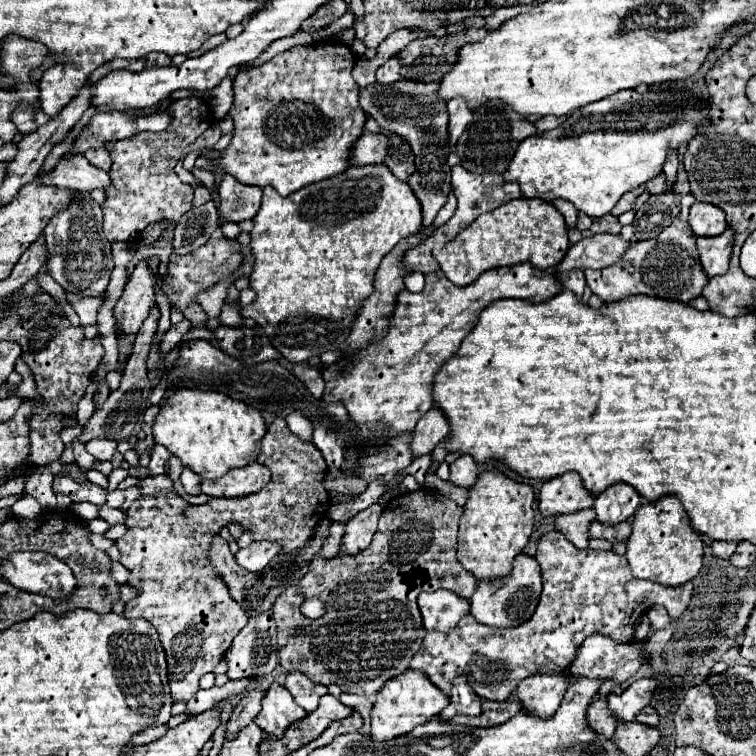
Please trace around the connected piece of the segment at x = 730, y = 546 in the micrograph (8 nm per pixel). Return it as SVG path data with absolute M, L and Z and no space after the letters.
M712 542L712 552L718 556L718 558L730 558L734 554L738 544L734 542Z

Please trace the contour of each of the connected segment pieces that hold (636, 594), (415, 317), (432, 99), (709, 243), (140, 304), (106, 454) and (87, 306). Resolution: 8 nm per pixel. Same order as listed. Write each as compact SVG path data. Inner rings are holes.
M558 530L540 538L536 560L542 568L544 590L534 616L516 628L492 628L466 614L450 634L426 632L420 650L410 660L410 670L418 670L444 694L450 692L456 676L466 676L474 692L484 700L504 702L520 680L532 674L564 672L574 660L578 644L592 634L604 634L626 644L634 638L638 618L648 608L662 604L670 620L680 618L688 608L692 584L682 588L662 588L660 584L632 576L628 560L604 550L578 550Z
M530 262L514 264L514 266L504 266L504 268L494 268L484 272L476 282L468 286L454 286L442 270L428 272L426 276L426 286L420 294L412 294L408 290L402 290L398 296L396 310L392 314L392 324L388 328L388 334L380 340L370 344L364 352L354 356L352 360L346 362L346 368L342 370L340 364L332 364L322 372L322 378L326 382L324 390L324 400L328 404L340 402L344 404L348 416L352 422L370 434L372 444L382 444L402 432L412 432L416 422L432 408L432 378L436 376L438 368L460 348L462 338L476 326L480 312L500 300L500 298L518 298L518 300L530 300L530 302L544 302L550 300L552 296L560 294L564 288L558 282L558 278L546 270L534 268Z
M398 80L392 86L382 84L370 84L366 88L360 88L360 106L366 114L370 114L380 128L388 132L400 134L408 144L412 146L412 152L416 154L416 172L408 178L408 184L412 186L416 198L422 204L424 212L424 226L428 228L434 224L436 214L446 204L448 190L450 190L450 166L448 166L448 154L450 154L450 138L448 138L448 110L446 100L438 100L438 82L432 84L416 84L410 80Z
M726 228L716 238L698 238L702 268L704 272L708 272L708 276L718 276L728 270L732 258L732 246L734 246L734 232L730 228Z
M146 260L136 266L132 278L124 286L124 292L114 308L116 318L116 334L134 338L138 328L146 320L150 312L150 304L154 304L154 274L148 270Z
M90 440L90 444L86 444L86 450L96 458L96 460L112 460L114 452L116 452L116 442L112 440Z
M66 292L66 302L74 306L74 312L78 314L82 326L90 326L96 322L96 314L98 314L98 308L102 306L102 300L104 300L104 294L96 298L84 298L84 296Z

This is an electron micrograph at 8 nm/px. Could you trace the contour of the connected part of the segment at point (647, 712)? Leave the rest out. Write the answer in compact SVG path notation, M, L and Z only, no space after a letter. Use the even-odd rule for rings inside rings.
M644 708L638 716L636 716L636 722L640 722L640 724L644 724L644 726L658 726L658 714L656 714L656 710L654 708Z

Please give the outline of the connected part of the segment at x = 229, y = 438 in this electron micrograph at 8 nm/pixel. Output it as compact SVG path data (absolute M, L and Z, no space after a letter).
M182 390L170 396L154 418L154 442L178 456L186 468L202 478L220 478L232 468L252 464L260 452L260 442L266 434L262 414L240 400L218 392Z

